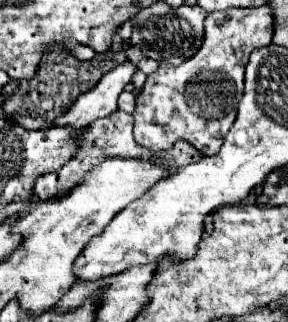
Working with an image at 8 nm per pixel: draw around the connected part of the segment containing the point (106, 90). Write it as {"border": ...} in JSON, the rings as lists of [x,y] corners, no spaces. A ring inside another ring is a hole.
{"border":[[[124,62],[116,66],[112,72],[104,74],[102,80],[92,90],[88,90],[88,94],[80,94],[80,98],[76,98],[76,102],[72,104],[72,110],[56,118],[54,124],[56,126],[76,126],[84,130],[94,120],[112,114],[116,110],[120,92],[132,80],[136,70],[138,68],[132,62]]]}

